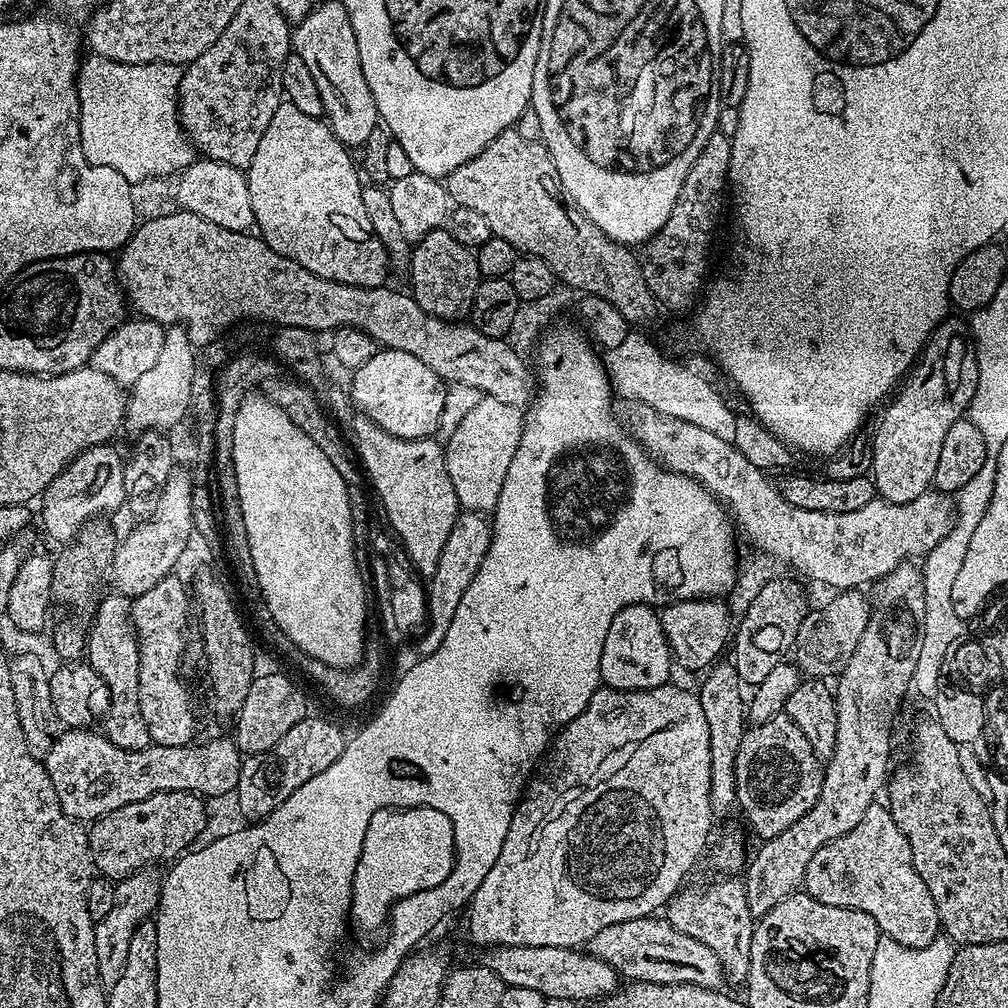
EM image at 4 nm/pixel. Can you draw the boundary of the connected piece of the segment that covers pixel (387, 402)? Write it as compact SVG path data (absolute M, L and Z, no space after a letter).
M381 347L362 366L351 373L350 400L363 415L369 416L382 430L407 440L427 440L437 435L446 401L446 384L426 362L418 362L406 350Z

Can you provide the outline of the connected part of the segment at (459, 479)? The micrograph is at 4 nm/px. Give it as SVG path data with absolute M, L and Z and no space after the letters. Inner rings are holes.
M484 396L460 422L452 438L444 444L444 461L461 507L465 511L488 514L495 511L498 496L509 473L514 453L521 442L525 413L493 396Z

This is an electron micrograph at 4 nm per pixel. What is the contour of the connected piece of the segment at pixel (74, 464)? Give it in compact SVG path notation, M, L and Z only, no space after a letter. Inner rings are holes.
M111 443L95 444L85 452L79 452L64 469L60 471L60 476L50 482L50 486L45 490L42 503L44 509L40 512L40 520L44 523L44 532L52 540L64 540L60 542L71 542L75 540L76 535L84 529L84 525L95 521L103 512L112 512L115 508L120 508L126 504L124 494L124 462L125 457L119 456L112 449Z

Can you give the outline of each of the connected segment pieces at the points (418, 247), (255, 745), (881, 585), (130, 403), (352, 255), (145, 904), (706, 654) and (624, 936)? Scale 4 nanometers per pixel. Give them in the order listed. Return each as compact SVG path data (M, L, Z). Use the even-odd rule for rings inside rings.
M447 230L426 234L412 249L412 288L410 295L432 316L453 322L472 311L472 299L481 282L478 262L473 249L462 246Z
M268 672L257 675L250 686L250 694L246 694L246 702L242 702L242 710L234 718L236 733L234 739L241 753L251 754L270 750L294 726L303 720L309 711L304 701L304 692L288 676L280 672Z
M905 562L890 570L881 580L876 581L874 591L876 597L871 597L872 617L868 619L866 634L862 634L862 642L858 642L858 650L854 650L854 658L846 662L834 684L836 698L836 713L838 714L838 734L836 735L836 750L827 759L824 768L822 790L810 806L810 810L794 826L786 826L782 834L763 841L752 861L749 859L748 873L742 876L746 902L750 905L750 914L754 918L764 916L778 902L792 895L804 883L806 866L810 866L810 858L822 846L834 842L834 838L842 838L858 822L862 822L862 814L871 804L877 803L879 794L885 787L890 776L888 755L892 752L892 719L900 708L900 699L912 688L912 675L918 666L920 653L920 637L924 634L924 619L926 618L926 598L924 597L924 574L915 563Z
M172 326L164 333L162 351L154 366L142 374L130 385L126 396L123 427L129 428L132 434L139 434L149 430L169 430L180 419L187 417L192 403L192 385L196 382L196 356L194 346L186 334L186 330L179 326Z
M281 102L278 110L274 110L274 118L270 118L270 126L266 126L266 134L262 134L262 142L258 142L258 150L254 150L254 158L246 169L250 206L254 210L255 227L257 229L260 227L259 235L278 254L298 262L298 266L310 270L310 274L315 276L321 276L339 284L353 284L359 288L379 288L387 281L384 279L387 278L388 272L390 273L388 251L382 246L378 234L374 234L374 226L370 226L370 214L366 214L366 205L362 203L362 176L358 171L357 161L355 164L352 156L353 153L345 148L342 142L338 142L338 138L329 130L327 123L321 117L302 114L298 106Z
M155 867L140 868L134 874L124 877L115 885L116 893L114 894L114 906L106 918L95 921L96 929L94 930L94 954L98 954L98 974L100 983L110 986L122 978L122 966L126 966L126 954L130 951L130 937L134 935L134 930L143 920L149 919L160 906L160 885L162 883L161 873L155 872Z
M701 598L699 600L680 600L677 604L669 604L660 612L660 621L662 630L668 639L668 645L672 651L673 661L684 668L707 669L709 666L721 659L724 647L729 647L730 637L734 632L734 616L728 613L726 605L720 601L720 598Z
M655 915L634 918L630 922L614 922L614 926L598 930L598 934L588 940L586 951L594 958L602 958L608 966L614 966L617 977L625 981L720 988L726 980L722 962L718 962L718 954L714 954L710 946L698 942L698 938L690 938L690 934L682 930L674 930L666 918Z

